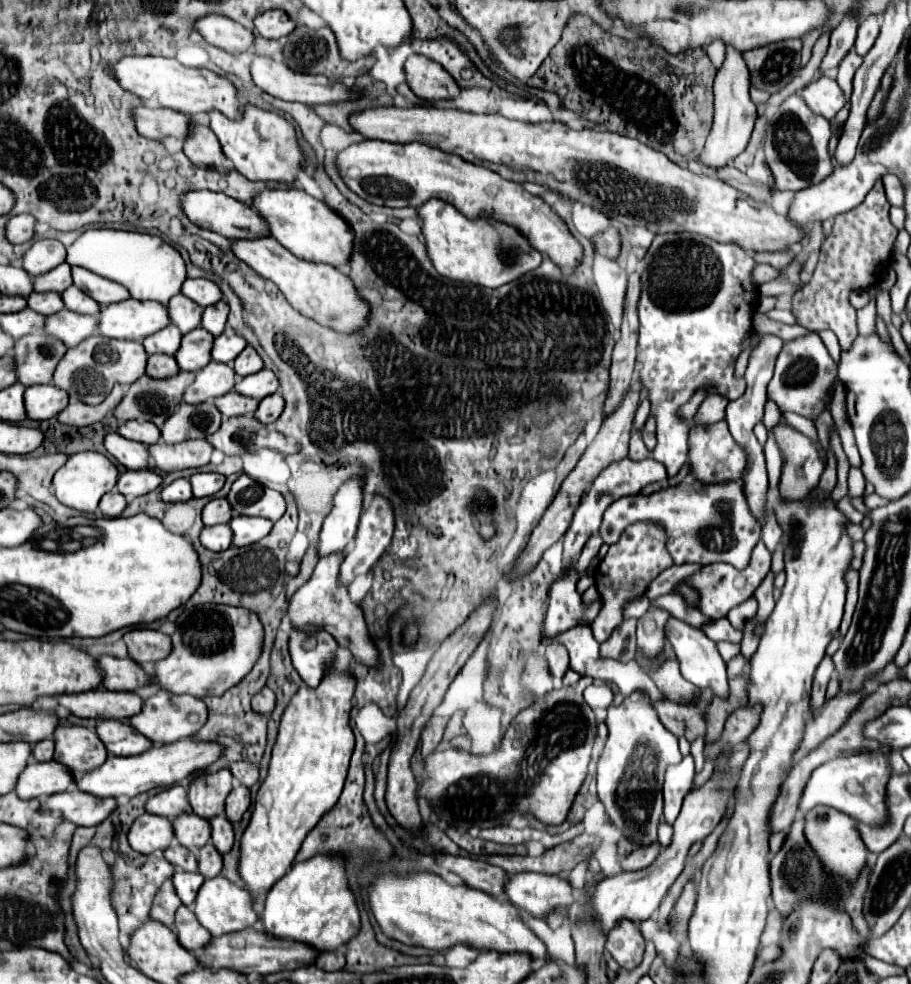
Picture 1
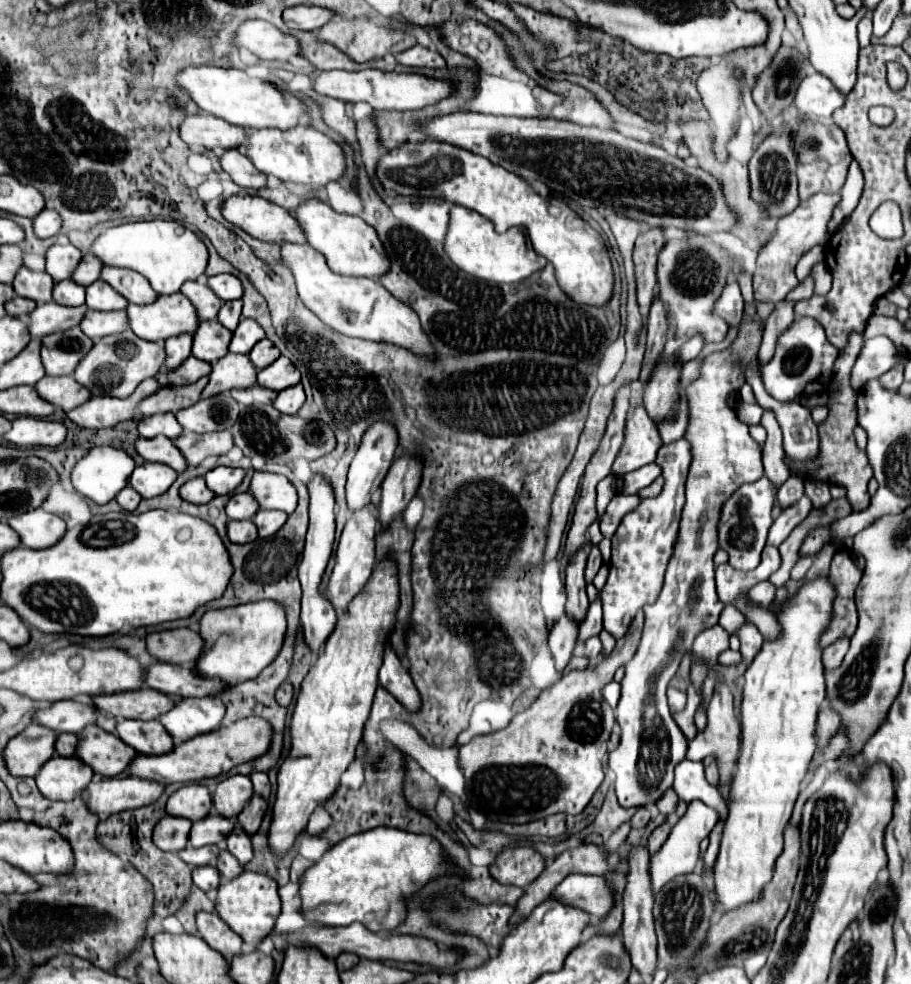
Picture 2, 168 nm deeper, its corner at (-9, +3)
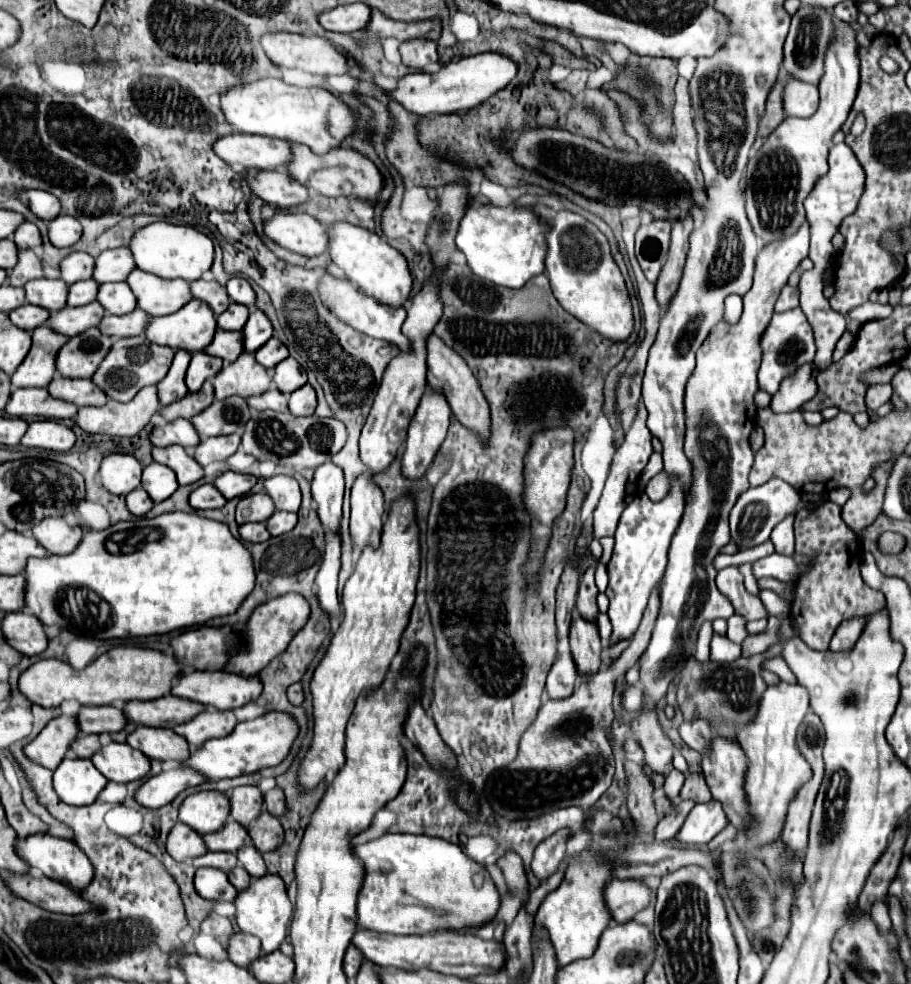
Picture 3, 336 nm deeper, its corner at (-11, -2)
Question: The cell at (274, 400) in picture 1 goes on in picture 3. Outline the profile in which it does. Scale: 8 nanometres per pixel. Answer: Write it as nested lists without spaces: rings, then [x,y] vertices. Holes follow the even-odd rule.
[[[305,384],[303,388],[295,390],[289,398],[289,410],[295,416],[313,416],[317,408],[317,394],[311,384]]]

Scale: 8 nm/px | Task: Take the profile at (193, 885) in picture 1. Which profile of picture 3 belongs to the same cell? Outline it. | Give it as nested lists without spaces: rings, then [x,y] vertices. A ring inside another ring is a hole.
[[[199,868],[195,872],[195,888],[197,888],[199,896],[203,896],[207,900],[233,902],[237,896],[237,890],[229,882],[227,874],[223,870],[215,870],[215,868]]]

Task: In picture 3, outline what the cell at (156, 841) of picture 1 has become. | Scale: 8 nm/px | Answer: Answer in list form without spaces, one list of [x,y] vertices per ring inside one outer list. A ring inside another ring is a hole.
[[[177,822],[173,826],[173,830],[169,832],[169,838],[167,838],[167,852],[177,860],[177,862],[183,862],[183,860],[189,860],[189,858],[195,858],[195,856],[203,856],[207,854],[207,846],[203,844],[203,836],[197,834],[193,828],[189,828],[187,824],[183,822]]]

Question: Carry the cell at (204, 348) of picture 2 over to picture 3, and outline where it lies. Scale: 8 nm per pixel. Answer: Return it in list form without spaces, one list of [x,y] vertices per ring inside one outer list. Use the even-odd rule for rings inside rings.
[[[217,330],[213,342],[205,348],[207,354],[219,356],[227,362],[233,362],[241,352],[243,352],[243,332],[227,332],[227,330]]]

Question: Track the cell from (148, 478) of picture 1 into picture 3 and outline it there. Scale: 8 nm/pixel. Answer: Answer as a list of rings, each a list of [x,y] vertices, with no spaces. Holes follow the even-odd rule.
[[[153,462],[153,464],[149,464],[143,470],[141,486],[147,490],[147,494],[155,502],[163,502],[163,500],[167,500],[177,490],[179,484],[177,484],[175,472],[169,466],[163,466],[159,462]]]

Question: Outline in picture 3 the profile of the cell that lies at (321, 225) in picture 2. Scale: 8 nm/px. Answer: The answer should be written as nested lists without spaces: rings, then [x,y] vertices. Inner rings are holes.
[[[337,222],[329,228],[329,254],[333,258],[333,264],[341,268],[343,274],[355,282],[363,294],[369,294],[393,308],[399,308],[407,302],[413,284],[407,260],[399,250],[385,244],[379,234],[347,222]]]

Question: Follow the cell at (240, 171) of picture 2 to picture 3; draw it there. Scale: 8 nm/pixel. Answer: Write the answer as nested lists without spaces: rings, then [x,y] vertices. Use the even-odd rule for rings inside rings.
[[[261,170],[255,176],[247,174],[247,182],[253,194],[277,208],[293,208],[309,198],[309,190],[281,170]]]

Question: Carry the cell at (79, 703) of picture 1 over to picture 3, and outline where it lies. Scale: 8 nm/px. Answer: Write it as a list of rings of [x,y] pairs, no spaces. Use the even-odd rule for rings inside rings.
[[[167,694],[157,700],[133,700],[127,702],[123,712],[131,722],[143,724],[143,726],[161,726],[161,728],[173,728],[175,724],[183,724],[203,712],[205,706],[199,702],[191,702],[185,698],[177,698],[173,694]]]

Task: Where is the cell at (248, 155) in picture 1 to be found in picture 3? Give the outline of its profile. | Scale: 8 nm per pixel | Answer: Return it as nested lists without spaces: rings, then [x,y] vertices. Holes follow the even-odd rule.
[[[293,144],[293,160],[287,166],[283,166],[283,170],[323,196],[357,196],[373,200],[385,186],[379,168],[363,154],[349,148],[333,148],[331,152],[317,156],[307,146]]]

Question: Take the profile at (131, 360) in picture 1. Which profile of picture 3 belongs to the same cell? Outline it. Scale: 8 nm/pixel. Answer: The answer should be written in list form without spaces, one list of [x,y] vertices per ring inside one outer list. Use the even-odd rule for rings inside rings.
[[[145,336],[119,338],[113,342],[111,352],[101,362],[93,380],[95,380],[95,384],[99,384],[99,388],[103,388],[103,392],[109,398],[119,400],[119,402],[129,402],[141,388],[157,384],[167,376],[169,366],[173,362],[173,356],[175,356],[173,348],[151,344],[151,340],[147,340]]]

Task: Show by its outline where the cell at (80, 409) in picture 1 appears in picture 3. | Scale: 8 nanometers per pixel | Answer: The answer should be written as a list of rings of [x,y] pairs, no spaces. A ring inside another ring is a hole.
[[[147,386],[127,404],[107,400],[107,404],[99,408],[81,408],[77,414],[77,424],[89,434],[133,438],[149,424],[151,416],[159,406],[161,404],[157,398],[157,388]]]

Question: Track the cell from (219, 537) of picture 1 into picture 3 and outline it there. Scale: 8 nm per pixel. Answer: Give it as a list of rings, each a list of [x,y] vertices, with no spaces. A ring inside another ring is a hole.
[[[265,522],[243,524],[243,526],[239,526],[239,532],[241,532],[241,538],[243,540],[249,540],[249,542],[265,542],[265,540],[271,538]]]

